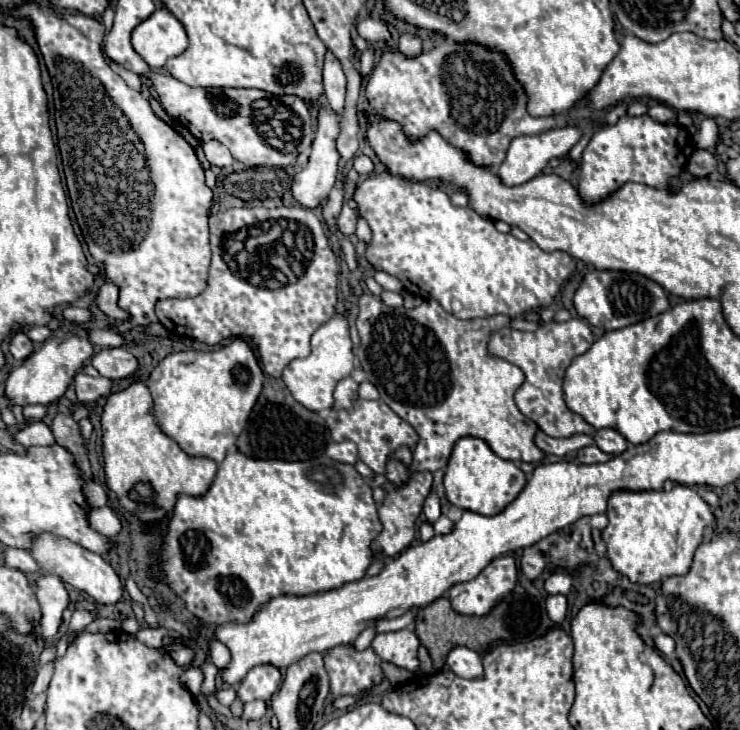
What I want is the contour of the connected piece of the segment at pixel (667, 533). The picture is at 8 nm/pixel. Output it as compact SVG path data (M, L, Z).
M674 485L670 491L616 491L608 497L608 525L602 531L612 567L632 583L652 585L672 575L686 575L706 525L714 525L708 503L690 487Z

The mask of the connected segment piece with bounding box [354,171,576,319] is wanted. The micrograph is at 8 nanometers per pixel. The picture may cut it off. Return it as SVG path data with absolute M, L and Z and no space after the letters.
M390 171L372 173L356 187L354 201L360 205L360 215L372 229L372 239L364 253L368 265L374 271L398 277L408 293L438 301L458 319L492 317L498 313L518 317L528 309L550 307L562 283L576 269L572 255L564 251L546 253L534 241L520 241L510 233L500 233L490 219L480 217L472 207L454 207L450 195L430 183L404 179Z

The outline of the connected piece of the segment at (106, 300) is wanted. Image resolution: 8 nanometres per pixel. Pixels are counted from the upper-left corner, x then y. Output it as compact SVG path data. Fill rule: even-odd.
M106 281L106 283L102 285L98 297L96 297L96 303L98 303L100 311L104 311L110 319L128 321L128 319L130 319L128 311L124 311L124 309L118 307L118 293L120 293L120 289L118 289L112 281Z

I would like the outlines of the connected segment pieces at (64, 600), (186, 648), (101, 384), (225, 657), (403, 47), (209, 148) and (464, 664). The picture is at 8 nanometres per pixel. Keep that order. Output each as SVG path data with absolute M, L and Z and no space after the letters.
M40 575L36 595L42 605L42 639L46 649L50 649L58 633L62 613L70 605L70 597L62 579L58 579L56 575Z
M174 643L172 647L170 647L170 655L172 655L172 659L180 665L180 667L188 667L190 665L190 661L194 659L194 653L192 653L192 647L190 645L182 645L182 643Z
M78 373L74 377L74 385L76 385L76 397L78 397L78 403L92 403L100 397L106 397L110 395L110 389L112 389L112 381L106 379L106 377L88 377L84 373Z
M216 639L208 641L208 649L210 649L210 657L218 669L222 669L222 667L226 667L226 663L230 663L230 651L226 651L226 647L222 647L222 643L218 643Z
M404 33L404 35L400 35L398 49L400 49L402 55L406 55L406 57L416 57L416 55L420 55L420 51L422 51L422 39L418 39L416 35Z
M208 141L208 143L202 143L202 149L206 153L206 159L214 165L214 167L230 167L234 157L232 153L218 141Z
M468 647L452 649L448 653L446 663L458 677L464 677L464 679L480 679L484 675L480 653L472 651Z

